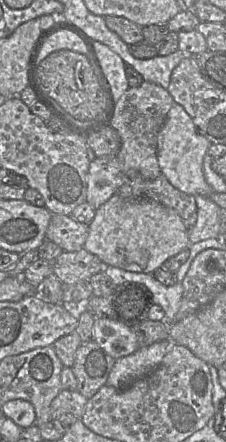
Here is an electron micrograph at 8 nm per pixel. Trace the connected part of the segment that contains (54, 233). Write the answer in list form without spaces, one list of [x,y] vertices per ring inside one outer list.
[[[52,214],[46,230],[46,239],[66,252],[83,249],[88,236],[88,225],[74,220],[70,215]]]

